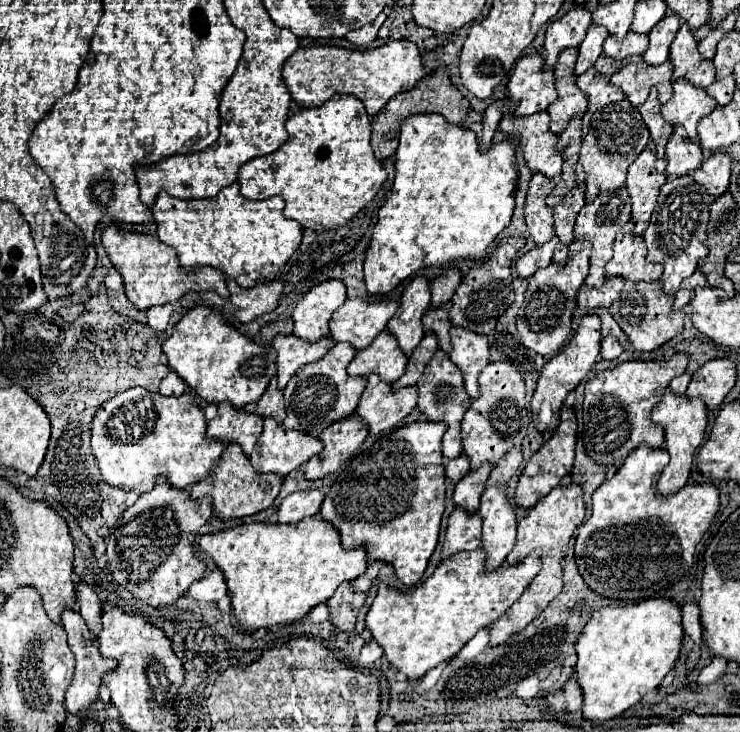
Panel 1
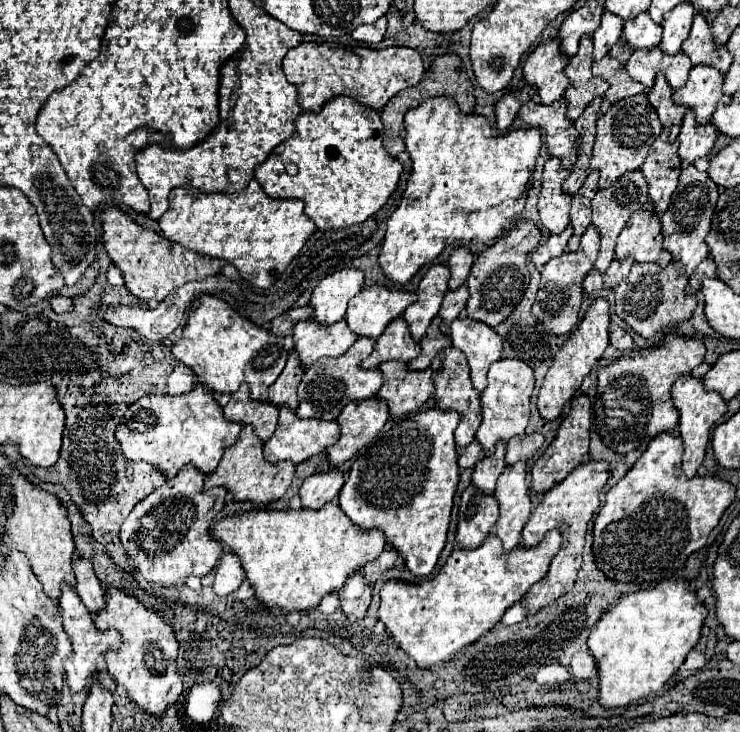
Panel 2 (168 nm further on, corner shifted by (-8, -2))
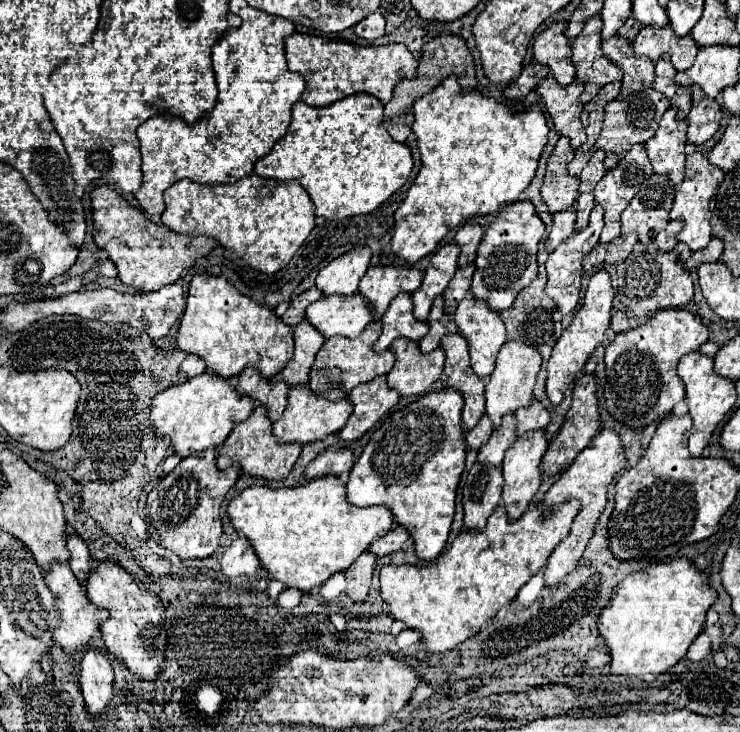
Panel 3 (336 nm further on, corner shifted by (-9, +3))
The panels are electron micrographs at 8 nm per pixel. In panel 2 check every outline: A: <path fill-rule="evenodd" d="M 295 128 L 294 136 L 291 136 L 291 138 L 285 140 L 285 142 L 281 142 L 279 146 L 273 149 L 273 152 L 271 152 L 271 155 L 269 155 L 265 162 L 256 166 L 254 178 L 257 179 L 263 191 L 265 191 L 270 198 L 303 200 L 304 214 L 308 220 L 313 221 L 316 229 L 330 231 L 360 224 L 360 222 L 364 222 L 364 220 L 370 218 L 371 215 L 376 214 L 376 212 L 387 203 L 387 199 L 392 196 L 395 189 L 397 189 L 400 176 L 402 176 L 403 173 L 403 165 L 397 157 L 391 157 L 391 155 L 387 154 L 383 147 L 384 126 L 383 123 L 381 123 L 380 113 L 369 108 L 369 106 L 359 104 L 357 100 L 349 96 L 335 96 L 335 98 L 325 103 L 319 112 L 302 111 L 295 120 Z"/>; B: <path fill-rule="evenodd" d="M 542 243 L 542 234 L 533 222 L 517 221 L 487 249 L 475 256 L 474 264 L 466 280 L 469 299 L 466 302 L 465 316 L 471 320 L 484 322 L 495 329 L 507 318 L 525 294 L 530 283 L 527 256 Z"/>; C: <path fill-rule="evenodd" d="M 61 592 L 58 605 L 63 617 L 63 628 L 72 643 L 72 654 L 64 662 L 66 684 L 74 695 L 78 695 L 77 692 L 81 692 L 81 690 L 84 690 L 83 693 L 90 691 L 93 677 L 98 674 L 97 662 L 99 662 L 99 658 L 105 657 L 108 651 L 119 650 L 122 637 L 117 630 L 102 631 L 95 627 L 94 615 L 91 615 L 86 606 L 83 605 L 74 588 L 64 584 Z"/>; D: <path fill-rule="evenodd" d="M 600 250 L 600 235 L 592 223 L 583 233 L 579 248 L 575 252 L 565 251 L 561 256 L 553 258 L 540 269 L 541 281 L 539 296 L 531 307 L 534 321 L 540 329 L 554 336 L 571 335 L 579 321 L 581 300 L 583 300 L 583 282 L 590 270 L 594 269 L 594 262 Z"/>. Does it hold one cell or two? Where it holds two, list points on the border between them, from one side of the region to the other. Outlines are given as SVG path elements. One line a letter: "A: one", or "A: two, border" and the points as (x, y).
A: one
B: one
C: one
D: one

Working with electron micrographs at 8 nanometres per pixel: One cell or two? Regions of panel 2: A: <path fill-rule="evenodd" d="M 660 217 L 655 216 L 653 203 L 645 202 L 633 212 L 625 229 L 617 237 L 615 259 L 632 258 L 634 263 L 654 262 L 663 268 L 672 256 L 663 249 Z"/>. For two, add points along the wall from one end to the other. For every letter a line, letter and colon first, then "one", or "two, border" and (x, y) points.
A: one

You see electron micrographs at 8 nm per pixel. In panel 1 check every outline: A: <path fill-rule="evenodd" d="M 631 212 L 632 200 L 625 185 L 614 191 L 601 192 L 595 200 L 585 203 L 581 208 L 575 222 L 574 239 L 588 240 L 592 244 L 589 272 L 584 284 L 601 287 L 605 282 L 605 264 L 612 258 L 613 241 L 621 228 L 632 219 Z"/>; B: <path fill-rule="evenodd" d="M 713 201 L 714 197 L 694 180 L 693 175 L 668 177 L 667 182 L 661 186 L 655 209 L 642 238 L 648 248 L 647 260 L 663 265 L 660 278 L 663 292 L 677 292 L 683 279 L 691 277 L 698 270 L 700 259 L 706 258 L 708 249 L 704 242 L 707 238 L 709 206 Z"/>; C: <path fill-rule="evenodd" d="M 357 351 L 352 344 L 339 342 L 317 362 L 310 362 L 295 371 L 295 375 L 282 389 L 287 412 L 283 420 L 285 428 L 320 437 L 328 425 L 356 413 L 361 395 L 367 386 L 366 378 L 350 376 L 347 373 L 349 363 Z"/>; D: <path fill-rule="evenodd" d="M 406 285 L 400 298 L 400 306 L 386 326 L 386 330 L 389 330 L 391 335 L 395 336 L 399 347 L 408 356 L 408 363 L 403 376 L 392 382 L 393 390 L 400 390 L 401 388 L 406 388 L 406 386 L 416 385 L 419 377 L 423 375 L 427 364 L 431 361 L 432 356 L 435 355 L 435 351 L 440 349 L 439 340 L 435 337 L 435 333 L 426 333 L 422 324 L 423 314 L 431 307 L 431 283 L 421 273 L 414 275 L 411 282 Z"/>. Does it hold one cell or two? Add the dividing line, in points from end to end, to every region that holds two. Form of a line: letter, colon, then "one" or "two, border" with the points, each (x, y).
A: one
B: one
C: one
D: two, border (426, 333), (412, 350), (410, 356)

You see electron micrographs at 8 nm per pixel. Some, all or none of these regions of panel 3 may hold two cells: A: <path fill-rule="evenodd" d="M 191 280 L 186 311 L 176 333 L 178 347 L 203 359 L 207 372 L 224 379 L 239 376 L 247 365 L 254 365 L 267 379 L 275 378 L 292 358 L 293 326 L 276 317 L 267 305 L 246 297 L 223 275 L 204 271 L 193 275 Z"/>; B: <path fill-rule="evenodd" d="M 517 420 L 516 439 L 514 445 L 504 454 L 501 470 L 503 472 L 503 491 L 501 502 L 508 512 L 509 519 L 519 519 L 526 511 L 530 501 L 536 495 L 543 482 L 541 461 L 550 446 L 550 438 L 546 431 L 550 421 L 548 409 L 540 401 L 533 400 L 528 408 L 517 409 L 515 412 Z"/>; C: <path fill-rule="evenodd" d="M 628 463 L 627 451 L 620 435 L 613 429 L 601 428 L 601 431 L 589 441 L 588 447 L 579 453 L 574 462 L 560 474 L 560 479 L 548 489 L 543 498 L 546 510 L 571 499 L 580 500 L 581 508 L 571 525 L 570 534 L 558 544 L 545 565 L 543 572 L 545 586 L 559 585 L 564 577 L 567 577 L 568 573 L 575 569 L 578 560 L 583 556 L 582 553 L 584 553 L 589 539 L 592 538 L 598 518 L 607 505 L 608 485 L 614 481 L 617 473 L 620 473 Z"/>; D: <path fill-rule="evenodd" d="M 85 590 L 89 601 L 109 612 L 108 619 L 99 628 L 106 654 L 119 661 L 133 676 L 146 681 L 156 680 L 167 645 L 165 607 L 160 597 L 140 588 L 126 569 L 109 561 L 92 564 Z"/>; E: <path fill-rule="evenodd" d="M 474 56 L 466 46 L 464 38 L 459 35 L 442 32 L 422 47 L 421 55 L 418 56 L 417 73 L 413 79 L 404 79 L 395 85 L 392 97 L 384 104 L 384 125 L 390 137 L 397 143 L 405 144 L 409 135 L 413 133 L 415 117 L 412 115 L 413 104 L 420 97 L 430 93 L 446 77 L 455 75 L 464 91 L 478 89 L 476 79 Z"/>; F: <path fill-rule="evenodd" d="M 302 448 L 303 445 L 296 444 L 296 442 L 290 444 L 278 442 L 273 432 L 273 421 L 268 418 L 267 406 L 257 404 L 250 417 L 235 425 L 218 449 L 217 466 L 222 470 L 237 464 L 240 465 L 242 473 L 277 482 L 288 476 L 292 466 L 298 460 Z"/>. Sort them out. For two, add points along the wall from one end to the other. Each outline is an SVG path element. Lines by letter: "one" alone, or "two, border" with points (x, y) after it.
A: one
B: two, border (545, 428), (522, 432), (518, 436)
C: one
D: one
E: one
F: one

